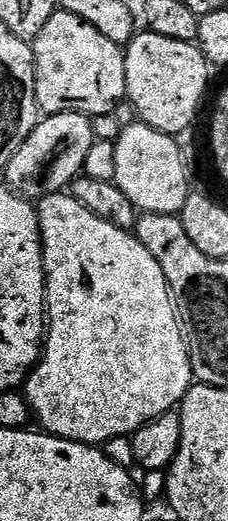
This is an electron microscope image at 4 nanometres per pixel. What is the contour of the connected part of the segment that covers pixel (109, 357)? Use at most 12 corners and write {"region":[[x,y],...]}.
{"region":[[71,194],[39,200],[39,430],[105,445],[179,408],[162,265]]}

